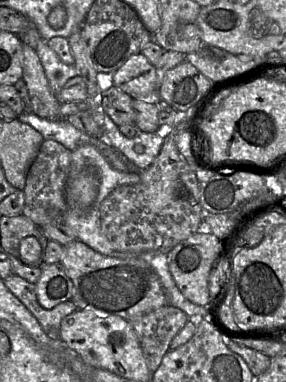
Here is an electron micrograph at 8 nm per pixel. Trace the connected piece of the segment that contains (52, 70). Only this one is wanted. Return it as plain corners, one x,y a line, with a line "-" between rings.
41,41
36,52
43,65
50,88
55,95
60,92
69,79
80,75
76,66
63,63
47,42

